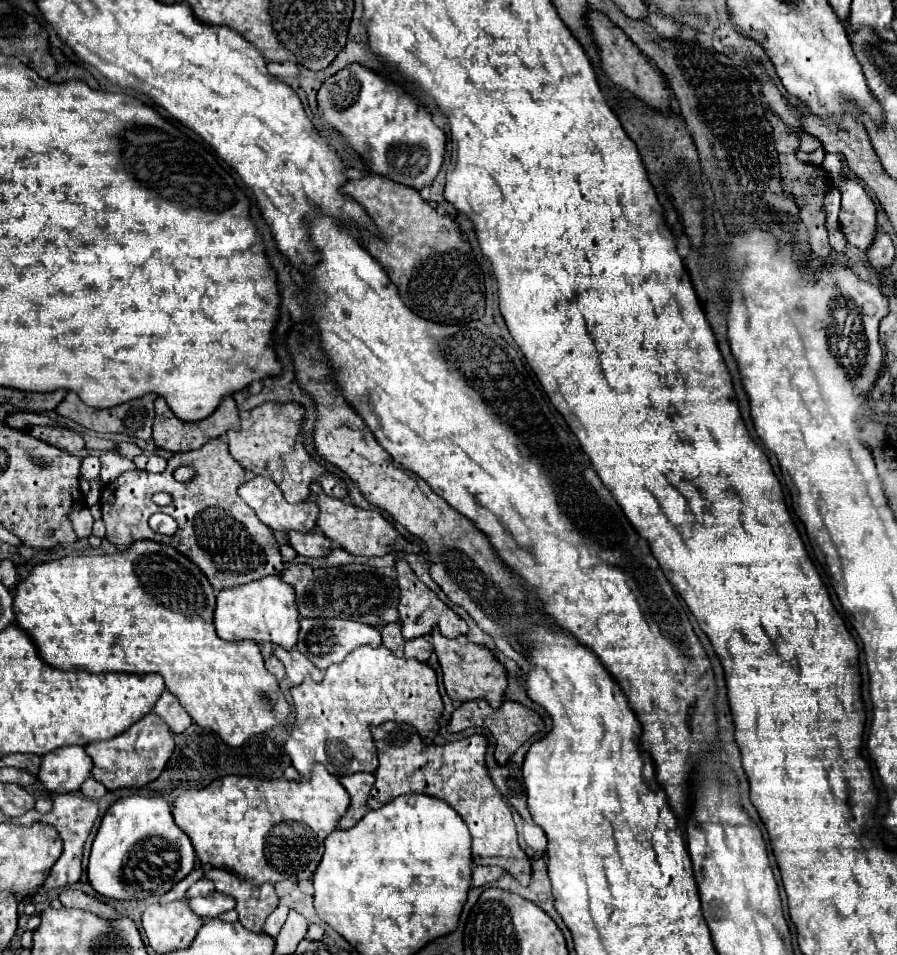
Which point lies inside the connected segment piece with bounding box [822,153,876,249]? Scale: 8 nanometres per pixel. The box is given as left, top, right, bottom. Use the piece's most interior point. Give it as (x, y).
(858, 215)

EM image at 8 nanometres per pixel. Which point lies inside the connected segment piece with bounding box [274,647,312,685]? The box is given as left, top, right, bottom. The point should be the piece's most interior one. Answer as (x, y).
(297, 666)

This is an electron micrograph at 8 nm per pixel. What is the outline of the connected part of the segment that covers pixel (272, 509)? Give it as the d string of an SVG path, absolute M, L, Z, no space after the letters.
M254 477L240 485L240 499L248 503L258 519L272 531L300 531L308 533L314 529L318 519L318 507L312 499L302 503L288 503L276 483L268 477Z

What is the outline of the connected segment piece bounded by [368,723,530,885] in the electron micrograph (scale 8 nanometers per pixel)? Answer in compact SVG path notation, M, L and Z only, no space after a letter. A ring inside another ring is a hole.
M382 723L378 727L372 727L370 731L372 731L374 745L378 749L376 783L374 783L370 797L368 797L370 809L380 809L382 805L392 801L394 797L406 795L406 793L424 793L424 795L438 797L438 799L446 801L452 809L456 809L456 813L468 825L470 835L472 835L472 861L476 865L498 865L498 867L506 869L520 885L528 885L530 861L518 845L518 835L516 835L516 827L512 821L512 813L510 813L508 805L502 801L500 793L496 791L496 787L486 771L484 755L486 755L488 743L482 735L472 735L472 737L466 737L466 739L460 739L454 743L444 743L444 745L422 745L418 739L414 739L414 733L412 733L412 737L408 735L408 727L398 729L398 723Z

